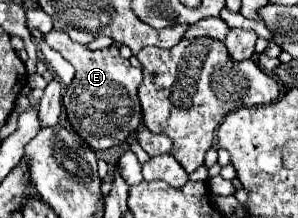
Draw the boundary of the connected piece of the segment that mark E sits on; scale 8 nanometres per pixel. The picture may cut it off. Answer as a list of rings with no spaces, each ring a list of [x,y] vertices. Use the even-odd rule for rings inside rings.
[[[50,30],[44,34],[44,42],[52,50],[58,50],[76,68],[76,76],[64,94],[64,106],[72,128],[88,142],[88,146],[98,152],[132,138],[142,120],[142,106],[138,102],[142,70],[134,68],[130,60],[124,60],[116,46],[90,50],[84,44],[72,42],[60,30]]]

